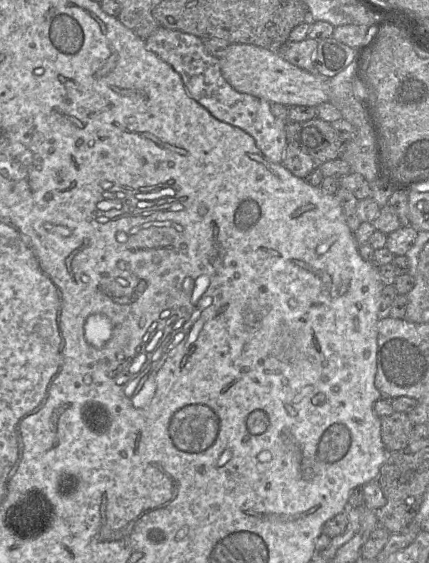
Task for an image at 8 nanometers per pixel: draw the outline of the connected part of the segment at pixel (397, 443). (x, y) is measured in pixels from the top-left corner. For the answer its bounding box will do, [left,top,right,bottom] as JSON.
[380,411,413,452]

